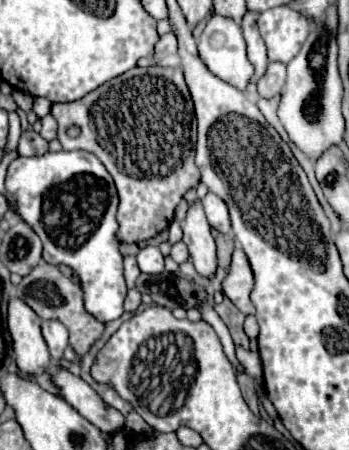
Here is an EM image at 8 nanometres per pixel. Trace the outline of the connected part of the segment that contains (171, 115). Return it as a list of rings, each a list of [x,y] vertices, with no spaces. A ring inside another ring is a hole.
[[[131,68],[125,74],[101,84],[81,100],[53,104],[51,114],[59,124],[57,138],[63,150],[87,150],[95,154],[113,176],[119,192],[117,220],[121,242],[143,242],[157,236],[171,224],[175,206],[183,198],[185,190],[199,184],[199,168],[195,166],[197,120],[193,112],[193,100],[183,78],[183,68]],[[71,124],[81,126],[79,138],[69,138],[65,134]]]

